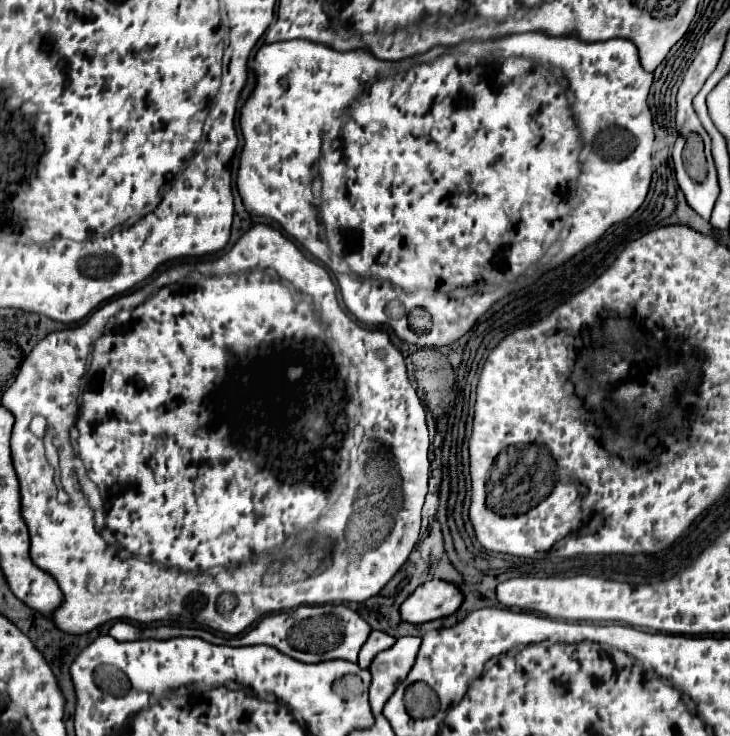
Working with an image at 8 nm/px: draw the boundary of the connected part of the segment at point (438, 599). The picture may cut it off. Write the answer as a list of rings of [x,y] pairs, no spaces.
[[[431,580],[421,584],[403,604],[401,604],[401,618],[409,624],[425,624],[443,616],[453,614],[463,602],[463,594],[457,586]]]

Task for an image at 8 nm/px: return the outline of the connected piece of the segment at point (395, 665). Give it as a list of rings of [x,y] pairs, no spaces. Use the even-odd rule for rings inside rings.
[[[405,636],[405,638],[397,638],[397,642],[379,652],[371,666],[371,688],[369,688],[369,704],[373,714],[379,714],[383,710],[383,704],[387,702],[387,698],[395,692],[395,686],[407,676],[407,672],[411,670],[417,650],[421,646],[421,638],[415,636]]]

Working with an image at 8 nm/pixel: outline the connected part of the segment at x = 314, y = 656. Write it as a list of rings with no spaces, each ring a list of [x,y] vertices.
[[[323,604],[323,606],[299,606],[291,612],[279,612],[265,616],[255,628],[241,636],[231,636],[231,646],[255,646],[267,644],[279,652],[301,660],[301,662],[323,662],[343,658],[357,662],[359,648],[367,640],[371,628],[357,612],[343,604]]]

